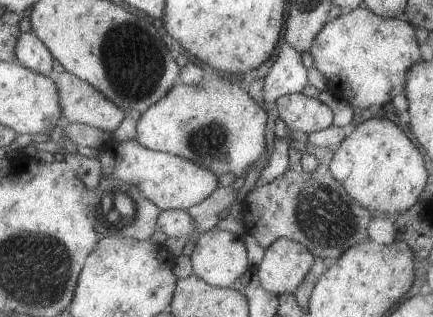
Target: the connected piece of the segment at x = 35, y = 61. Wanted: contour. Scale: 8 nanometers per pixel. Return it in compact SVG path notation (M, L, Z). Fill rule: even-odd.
M32 30L21 33L16 48L19 62L37 74L53 77L55 57L52 50Z

